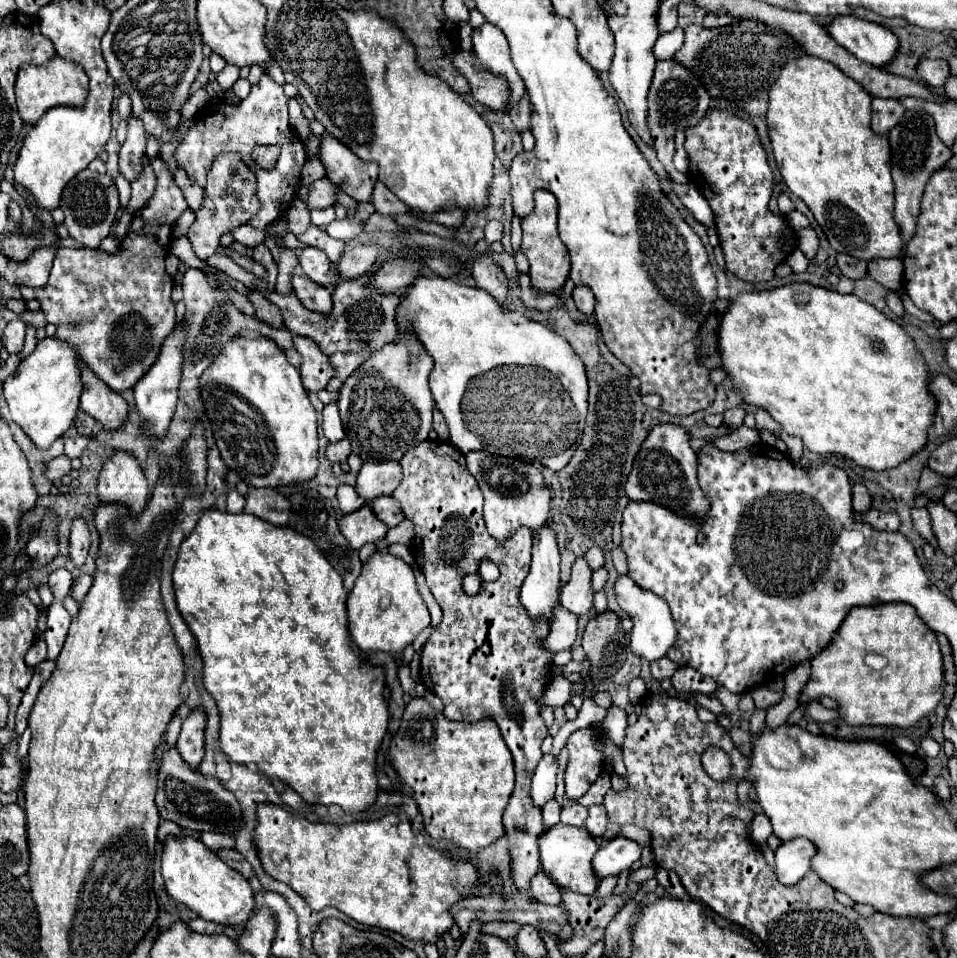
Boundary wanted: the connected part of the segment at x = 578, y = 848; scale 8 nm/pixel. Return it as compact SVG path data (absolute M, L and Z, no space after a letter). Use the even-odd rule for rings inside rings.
M558 823L556 827L548 829L538 837L540 845L540 861L542 861L542 871L562 889L562 891L574 891L574 893L584 893L584 895L594 895L598 887L598 877L592 867L592 857L598 851L598 843L594 837L588 833L586 827L572 827Z

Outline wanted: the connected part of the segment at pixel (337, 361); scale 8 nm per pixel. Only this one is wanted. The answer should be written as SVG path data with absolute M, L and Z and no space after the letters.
M370 351L364 353L334 353L330 357L332 367L336 369L336 377L328 383L328 391L338 391L340 385L344 383L344 379L362 363L370 357Z

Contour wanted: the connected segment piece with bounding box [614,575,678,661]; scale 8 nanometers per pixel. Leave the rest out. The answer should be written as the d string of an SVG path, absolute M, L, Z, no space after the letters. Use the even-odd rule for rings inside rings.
M622 575L618 577L616 581L616 599L618 599L618 605L632 617L634 621L634 627L632 627L632 641L630 641L630 647L636 655L648 659L648 661L656 661L656 659L662 659L666 657L666 653L676 645L676 627L674 627L674 621L672 621L672 615L670 615L670 609L668 609L668 603L662 599L662 597L656 597L640 587L636 587L636 583L628 577L628 575Z

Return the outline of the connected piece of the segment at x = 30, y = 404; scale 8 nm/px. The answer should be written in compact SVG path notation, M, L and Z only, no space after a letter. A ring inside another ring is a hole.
M56 335L38 341L34 353L4 381L4 397L8 401L12 421L24 429L38 449L48 449L72 427L80 407L82 389L76 349Z

